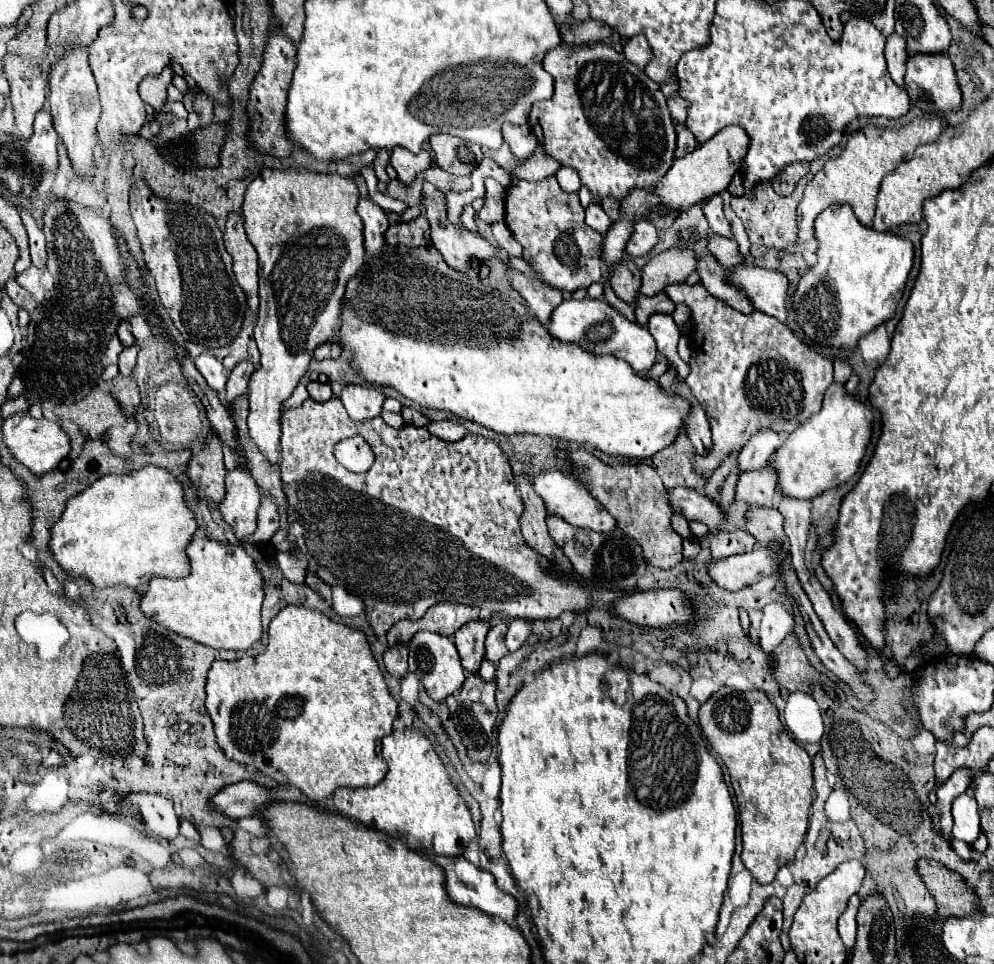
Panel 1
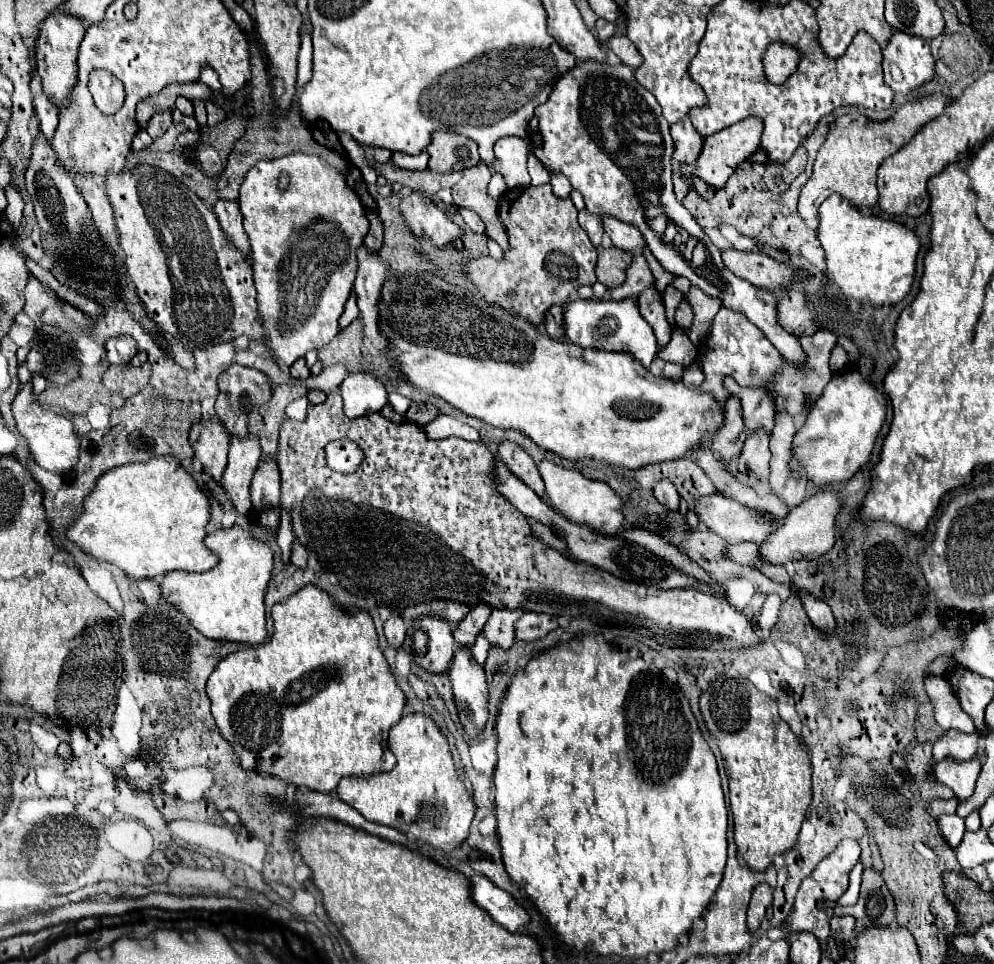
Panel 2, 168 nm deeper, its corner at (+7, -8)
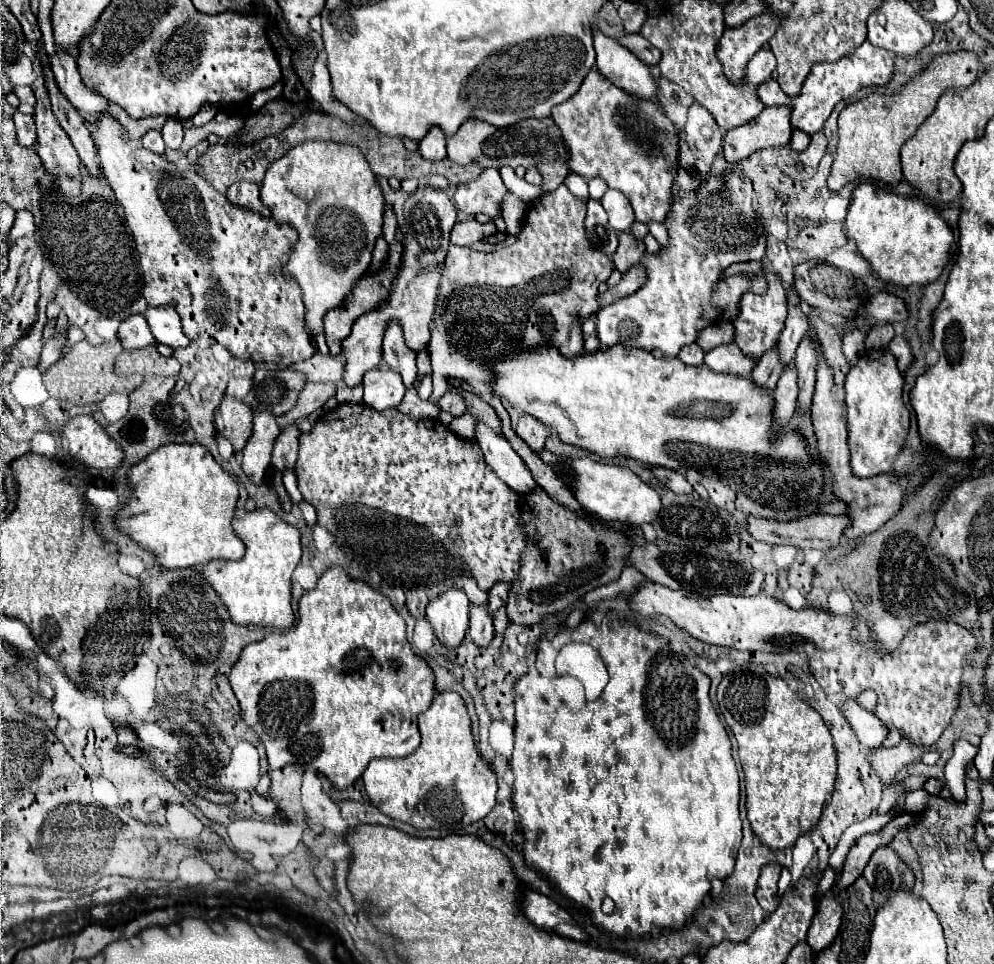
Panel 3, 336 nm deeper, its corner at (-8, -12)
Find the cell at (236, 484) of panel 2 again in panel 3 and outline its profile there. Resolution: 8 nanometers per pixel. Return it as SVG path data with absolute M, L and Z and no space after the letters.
M263 411L253 417L253 435L243 449L243 471L251 475L255 485L259 485L265 477L271 463L271 449L279 433L281 429L271 411Z

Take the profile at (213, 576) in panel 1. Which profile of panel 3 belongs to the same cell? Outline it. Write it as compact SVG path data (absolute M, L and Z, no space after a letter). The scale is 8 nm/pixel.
M255 507L251 511L245 511L239 519L233 521L235 533L243 539L247 545L247 553L239 561L225 561L225 559L213 559L203 567L203 577L215 587L215 591L225 601L231 619L239 625L273 625L277 629L289 629L295 621L295 613L291 607L291 575L297 563L301 561L301 531L295 525L285 523L271 511L269 507Z

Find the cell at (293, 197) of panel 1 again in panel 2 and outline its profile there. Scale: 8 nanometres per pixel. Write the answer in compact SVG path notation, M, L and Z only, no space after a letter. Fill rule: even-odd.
M304 153L256 163L240 187L238 205L244 215L244 231L252 247L258 319L264 327L264 345L272 353L272 361L286 371L308 351L318 351L336 337L338 319L356 279L356 249L368 233L368 219L358 195L346 185L344 175L328 167L316 155ZM280 173L290 177L290 185L284 191L278 189Z

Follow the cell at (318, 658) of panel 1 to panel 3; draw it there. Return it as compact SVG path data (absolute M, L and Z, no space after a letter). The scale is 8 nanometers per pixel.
M333 565L329 567L317 581L315 589L307 591L301 599L299 599L299 621L293 629L289 631L279 631L279 633L269 633L265 639L257 641L257 643L249 643L243 651L241 657L235 663L235 677L229 679L233 693L239 699L241 705L241 717L243 721L255 729L267 749L267 757L269 757L269 765L273 769L281 769L285 765L291 763L301 763L319 773L323 773L335 787L343 789L347 785L353 785L355 779L359 779L363 775L363 771L367 769L371 759L377 757L407 757L409 753L413 753L419 747L421 735L419 735L419 727L417 727L417 715L421 711L425 711L435 697L435 675L433 669L429 667L429 663L415 655L407 637L405 637L405 621L401 617L401 613L393 607L393 603L389 601L389 597L385 597L383 593L375 591L371 585L367 585L365 581L359 579L351 579L345 567Z

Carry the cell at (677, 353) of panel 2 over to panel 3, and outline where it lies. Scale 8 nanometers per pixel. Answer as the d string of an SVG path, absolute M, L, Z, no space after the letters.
M723 321L723 323L717 323L717 325L705 327L699 333L699 337L697 337L697 345L703 351L711 351L717 345L729 345L731 339L733 339L733 335L735 335L733 323L731 321Z

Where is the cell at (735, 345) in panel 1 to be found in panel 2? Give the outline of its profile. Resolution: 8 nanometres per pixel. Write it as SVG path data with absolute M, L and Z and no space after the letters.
M722 307L712 321L710 333L700 351L700 369L704 373L704 381L698 391L710 393L720 405L726 403L732 393L724 387L724 379L732 377L740 387L762 387L766 389L776 403L776 413L786 411L792 417L802 415L808 405L812 405L832 379L832 371L828 367L830 351L836 345L836 335L830 331L818 331L814 335L802 337L802 351L806 353L804 363L786 363L782 355L772 347L766 335L752 325L744 315Z

